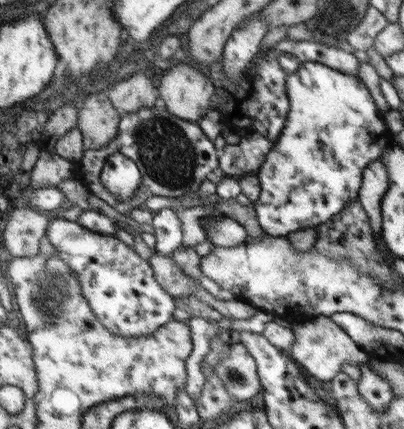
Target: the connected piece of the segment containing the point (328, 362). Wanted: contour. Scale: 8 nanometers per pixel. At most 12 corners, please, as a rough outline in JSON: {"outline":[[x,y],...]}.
{"outline":[[329,317],[291,321],[287,354],[317,382],[369,358]]}

